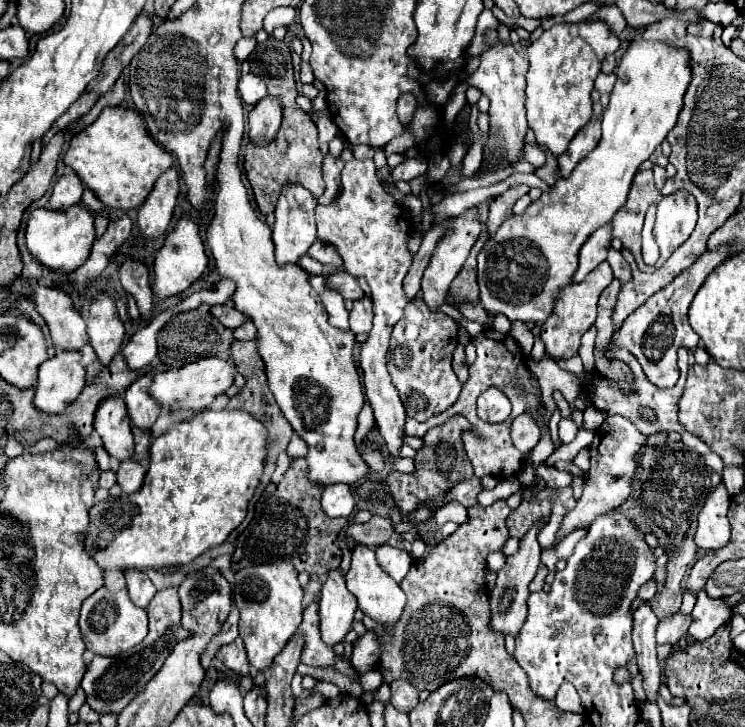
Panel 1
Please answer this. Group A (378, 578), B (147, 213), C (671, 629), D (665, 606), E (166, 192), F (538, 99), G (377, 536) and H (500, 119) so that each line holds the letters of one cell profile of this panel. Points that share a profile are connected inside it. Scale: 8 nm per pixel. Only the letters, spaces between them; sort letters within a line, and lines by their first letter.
A
B E
C
D
F
G
H

